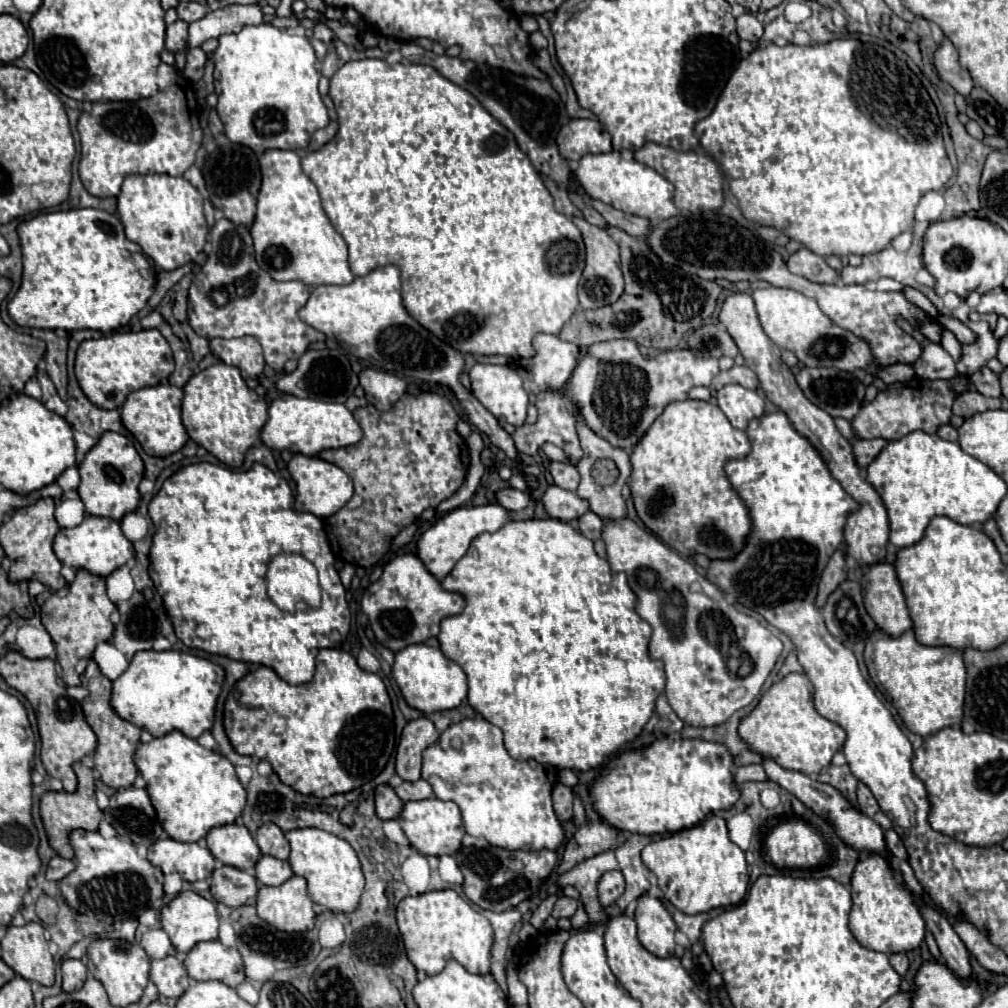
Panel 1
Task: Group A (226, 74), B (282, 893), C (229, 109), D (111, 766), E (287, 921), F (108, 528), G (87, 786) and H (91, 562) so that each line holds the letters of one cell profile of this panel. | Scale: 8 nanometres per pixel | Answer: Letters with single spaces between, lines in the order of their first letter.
A C
B E
D
F H
G

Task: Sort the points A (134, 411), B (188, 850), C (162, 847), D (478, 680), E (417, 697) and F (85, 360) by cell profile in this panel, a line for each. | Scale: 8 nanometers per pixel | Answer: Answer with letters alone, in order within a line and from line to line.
A
B C
D
E
F

